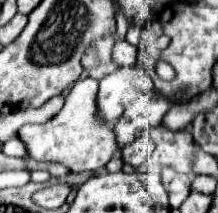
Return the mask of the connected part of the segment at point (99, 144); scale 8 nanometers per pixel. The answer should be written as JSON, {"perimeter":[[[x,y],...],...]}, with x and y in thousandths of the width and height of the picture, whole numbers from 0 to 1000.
{"perimeter":[[[362,371],[298,446],[298,493],[243,559],[188,587],[96,596],[87,653],[115,671],[133,737],[161,756],[271,756],[335,803],[463,803],[500,765],[500,746],[537,718],[537,671],[518,606],[436,559],[445,408],[454,380],[436,371]]]}

